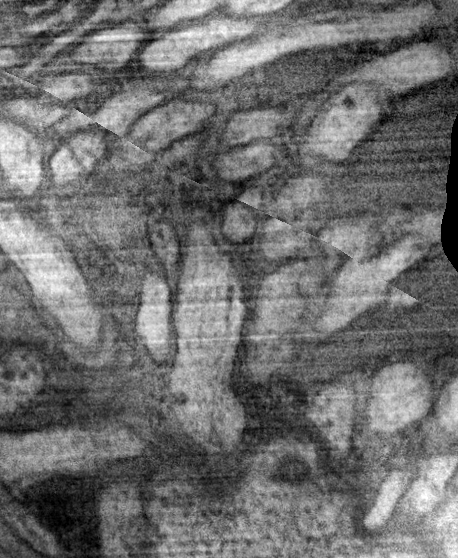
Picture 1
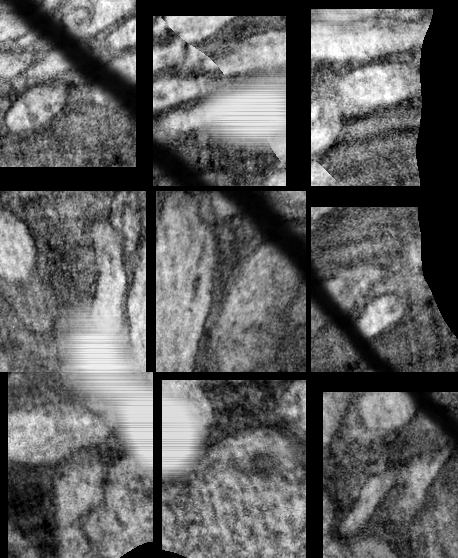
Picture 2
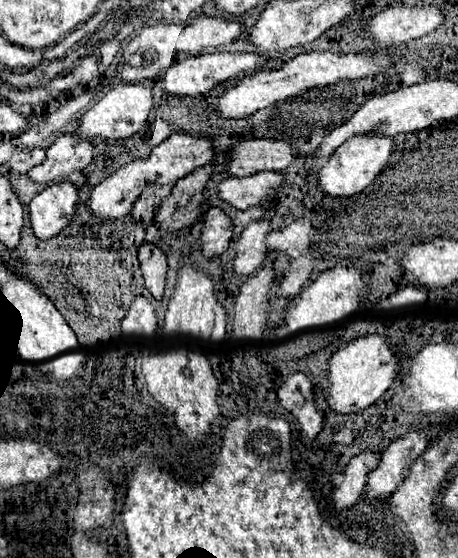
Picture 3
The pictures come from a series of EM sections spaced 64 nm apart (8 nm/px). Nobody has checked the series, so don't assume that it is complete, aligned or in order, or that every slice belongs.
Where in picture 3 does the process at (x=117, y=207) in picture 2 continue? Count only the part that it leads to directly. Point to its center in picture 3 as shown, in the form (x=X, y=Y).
(x=154, y=262)

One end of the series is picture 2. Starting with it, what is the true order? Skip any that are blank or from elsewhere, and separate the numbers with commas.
2, 1, 3

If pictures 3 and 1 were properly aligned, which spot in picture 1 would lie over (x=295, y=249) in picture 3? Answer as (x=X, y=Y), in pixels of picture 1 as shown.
(x=310, y=248)

